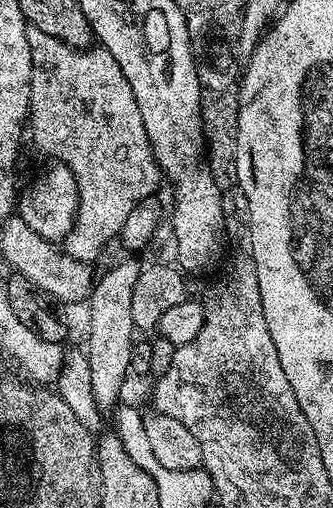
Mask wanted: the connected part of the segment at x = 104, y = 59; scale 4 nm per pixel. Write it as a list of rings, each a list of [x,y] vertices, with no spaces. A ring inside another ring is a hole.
[[[29,26],[30,57],[32,58],[32,84],[30,85],[30,135],[53,160],[68,166],[77,181],[78,205],[76,220],[62,240],[63,250],[70,257],[91,262],[104,251],[104,246],[120,234],[126,217],[130,217],[134,205],[146,197],[157,194],[156,186],[162,183],[162,172],[156,163],[152,146],[142,125],[142,113],[138,113],[138,101],[134,101],[134,89],[122,73],[118,61],[110,57],[103,47],[81,49],[42,33]]]

